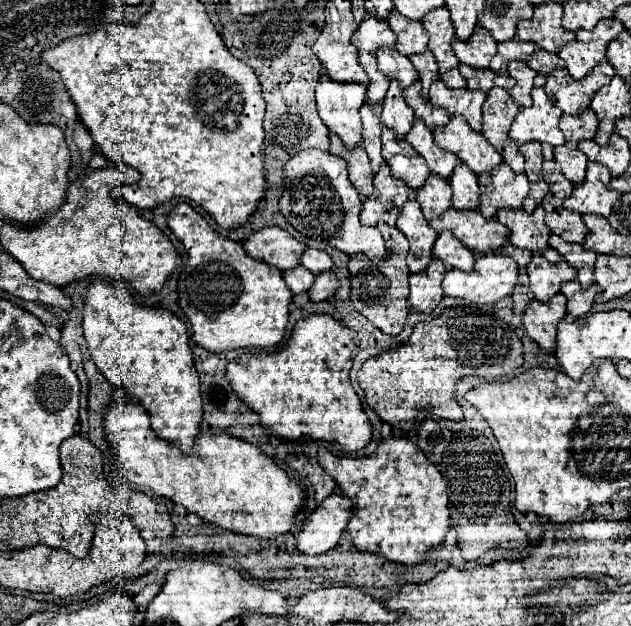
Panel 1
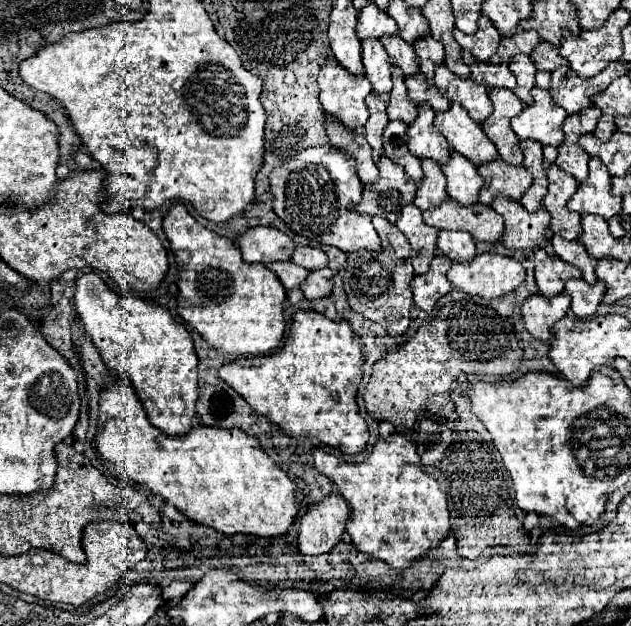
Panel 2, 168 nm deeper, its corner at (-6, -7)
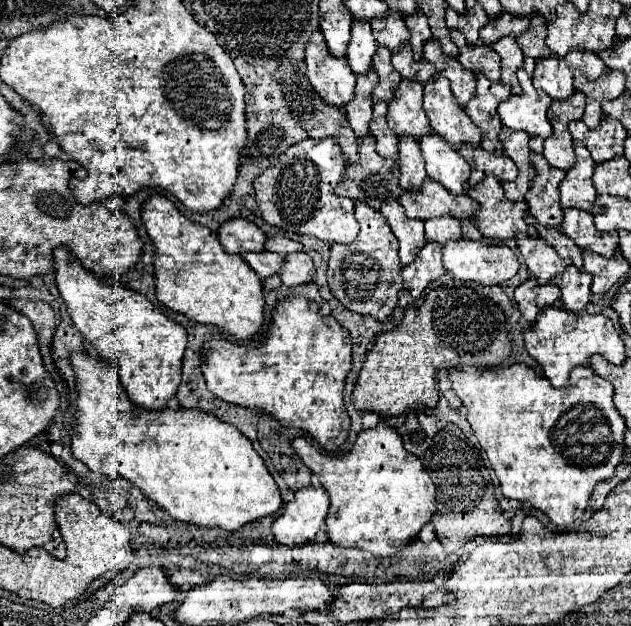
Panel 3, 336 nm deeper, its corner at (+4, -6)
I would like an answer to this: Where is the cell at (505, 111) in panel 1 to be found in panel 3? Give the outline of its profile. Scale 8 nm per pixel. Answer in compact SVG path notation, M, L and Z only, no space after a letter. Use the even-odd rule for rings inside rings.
M478 76L476 96L468 102L464 108L466 114L472 118L472 122L482 130L482 148L490 154L504 154L502 142L500 142L500 128L502 122L498 118L498 104L506 102L512 96L510 88L502 82L490 82L484 76Z

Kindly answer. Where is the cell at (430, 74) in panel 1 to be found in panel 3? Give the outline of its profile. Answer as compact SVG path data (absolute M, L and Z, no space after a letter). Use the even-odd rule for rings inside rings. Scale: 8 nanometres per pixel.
M416 10L416 14L404 18L404 22L406 22L408 30L410 30L410 46L412 46L412 52L414 52L414 60L420 62L422 60L422 48L432 38L428 20L424 18L422 10Z

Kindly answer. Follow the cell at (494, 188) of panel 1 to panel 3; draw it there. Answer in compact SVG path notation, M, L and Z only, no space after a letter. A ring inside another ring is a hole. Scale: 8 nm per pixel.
M460 146L458 152L470 164L470 168L472 168L472 176L468 180L470 186L476 186L486 176L494 176L500 182L512 182L518 176L518 168L516 168L516 164L508 156L488 154L480 146L478 148Z

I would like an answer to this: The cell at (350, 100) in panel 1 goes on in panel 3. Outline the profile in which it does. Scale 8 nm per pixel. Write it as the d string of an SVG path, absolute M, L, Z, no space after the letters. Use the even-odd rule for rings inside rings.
M320 30L310 36L306 46L306 76L324 102L338 108L344 108L348 102L352 102L356 74L348 70L346 58L336 58L328 52Z

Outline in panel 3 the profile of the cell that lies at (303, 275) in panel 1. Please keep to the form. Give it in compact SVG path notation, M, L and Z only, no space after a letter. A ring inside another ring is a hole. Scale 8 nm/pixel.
M248 252L244 254L244 260L248 262L248 266L262 278L270 278L270 276L276 276L284 264L284 256L280 254L274 254L274 252Z

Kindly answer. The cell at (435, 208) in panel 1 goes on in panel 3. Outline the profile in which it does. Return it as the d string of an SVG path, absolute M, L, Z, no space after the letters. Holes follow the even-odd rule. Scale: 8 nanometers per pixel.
M400 138L400 186L406 192L420 192L426 176L424 158L414 138Z

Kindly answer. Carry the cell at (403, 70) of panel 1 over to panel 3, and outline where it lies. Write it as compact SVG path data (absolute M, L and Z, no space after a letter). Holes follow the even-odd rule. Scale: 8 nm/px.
M388 12L386 18L370 22L372 24L372 34L380 46L386 46L388 50L396 52L410 40L410 32L404 24L404 18L400 14Z

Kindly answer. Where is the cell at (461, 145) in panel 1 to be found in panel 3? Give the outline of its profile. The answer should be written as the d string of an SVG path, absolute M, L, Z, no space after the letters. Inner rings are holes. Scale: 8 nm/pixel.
M436 74L424 86L424 112L432 130L450 146L480 146L480 128L466 116L450 92L450 82Z

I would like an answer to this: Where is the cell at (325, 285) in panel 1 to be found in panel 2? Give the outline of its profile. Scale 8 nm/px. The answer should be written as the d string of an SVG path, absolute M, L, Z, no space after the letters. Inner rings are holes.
M320 267L320 269L310 271L306 281L300 285L300 289L302 289L304 297L310 299L310 301L330 295L330 291L332 291L332 271L328 267Z

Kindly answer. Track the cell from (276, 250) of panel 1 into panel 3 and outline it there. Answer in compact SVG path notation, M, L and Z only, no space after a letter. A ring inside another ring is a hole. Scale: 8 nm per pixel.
M232 218L224 222L218 230L220 244L228 254L246 254L246 252L264 252L266 234L252 222L244 218Z

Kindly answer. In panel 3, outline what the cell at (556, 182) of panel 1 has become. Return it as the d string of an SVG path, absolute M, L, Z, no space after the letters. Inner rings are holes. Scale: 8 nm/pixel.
M532 152L532 164L536 168L536 178L532 180L530 190L526 194L530 214L542 226L558 228L562 222L558 186L560 186L560 180L564 180L566 172L550 166L542 154L534 154L534 152Z

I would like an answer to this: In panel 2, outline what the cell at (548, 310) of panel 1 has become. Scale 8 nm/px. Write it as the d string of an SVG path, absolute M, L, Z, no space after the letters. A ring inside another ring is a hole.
M560 293L552 299L546 299L542 295L532 295L522 303L522 317L526 321L526 329L530 335L534 335L540 341L550 343L552 333L550 327L566 315L570 309L570 297L566 293Z

